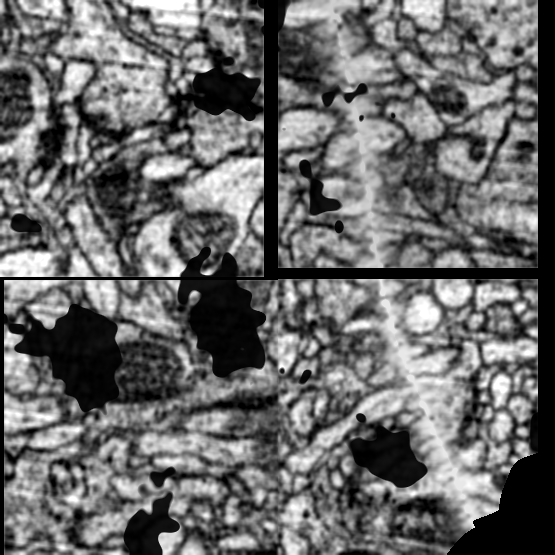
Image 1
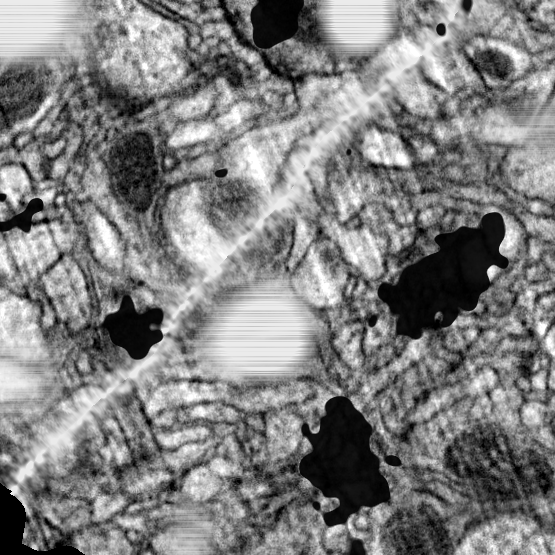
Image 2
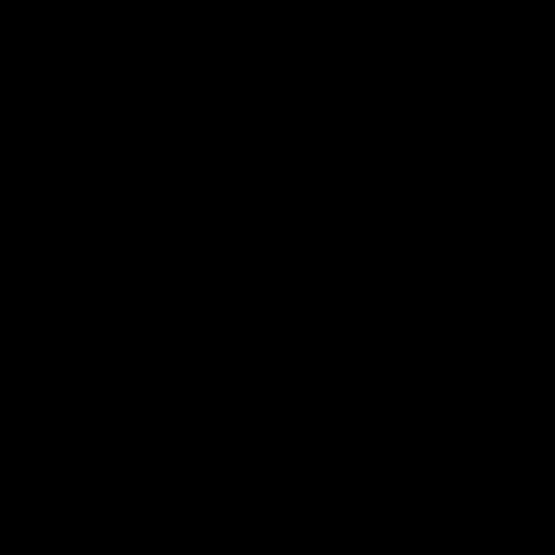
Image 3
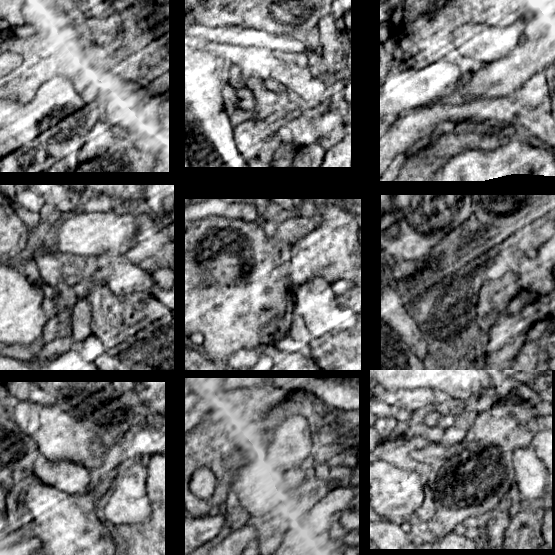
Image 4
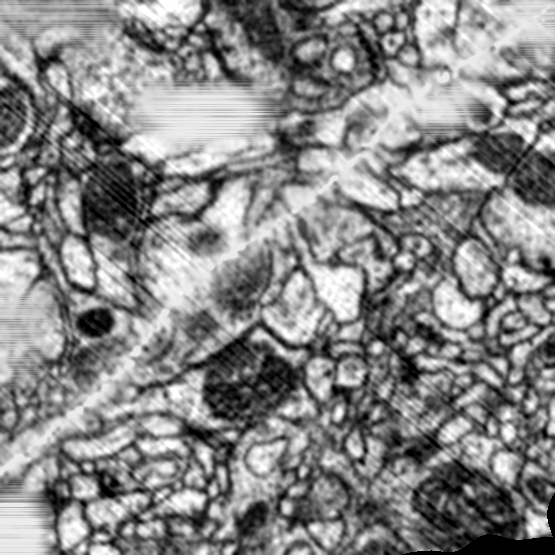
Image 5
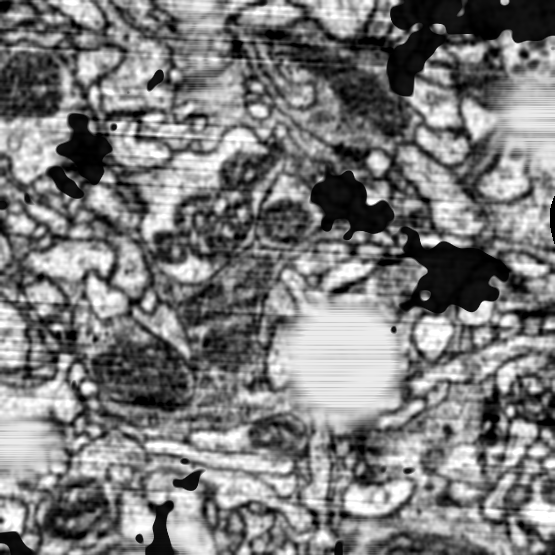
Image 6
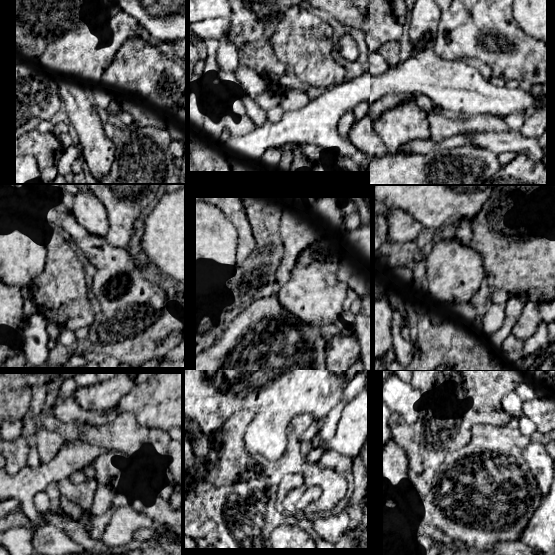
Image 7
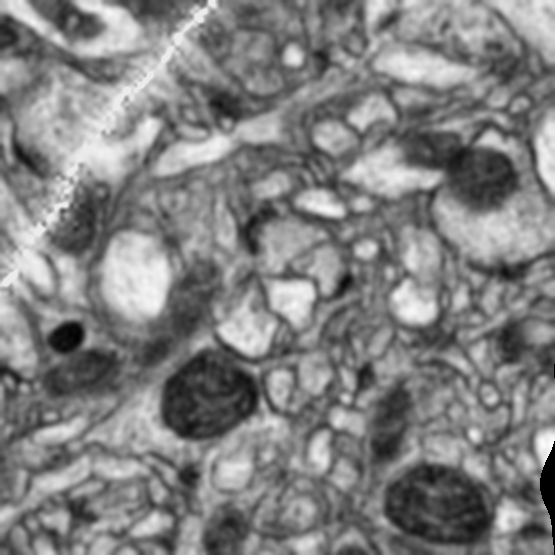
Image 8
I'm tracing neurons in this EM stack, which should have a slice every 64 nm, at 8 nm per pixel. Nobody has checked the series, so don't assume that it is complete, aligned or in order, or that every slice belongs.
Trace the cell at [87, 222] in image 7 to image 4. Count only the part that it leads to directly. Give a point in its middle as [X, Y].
[125, 280]

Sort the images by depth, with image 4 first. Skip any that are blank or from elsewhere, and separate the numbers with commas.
4, 6, 1, 2, 5, 8, 7

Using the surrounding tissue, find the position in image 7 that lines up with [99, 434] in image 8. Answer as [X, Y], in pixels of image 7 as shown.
[134, 401]

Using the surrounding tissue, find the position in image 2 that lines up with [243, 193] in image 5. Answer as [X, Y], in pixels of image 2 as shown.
[263, 158]

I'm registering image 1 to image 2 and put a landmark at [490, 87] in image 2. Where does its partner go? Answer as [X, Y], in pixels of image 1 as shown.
[445, 121]

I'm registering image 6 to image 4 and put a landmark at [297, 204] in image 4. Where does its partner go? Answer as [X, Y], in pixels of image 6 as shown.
[109, 34]

